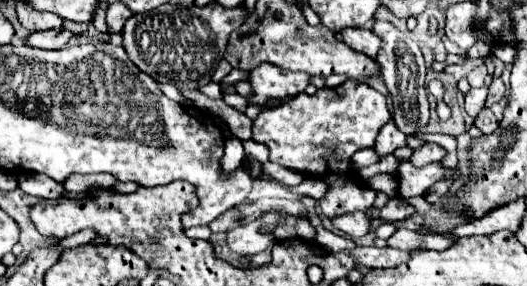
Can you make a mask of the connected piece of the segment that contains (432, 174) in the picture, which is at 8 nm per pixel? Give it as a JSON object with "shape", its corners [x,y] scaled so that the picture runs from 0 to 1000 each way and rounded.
{"shape":[[[769,559],[757,580],[757,685],[761,692],[784,692],[803,685],[825,636],[833,629],[867,629],[875,615],[871,587],[844,587],[837,566],[818,566],[803,587],[784,580],[776,559]]]}

